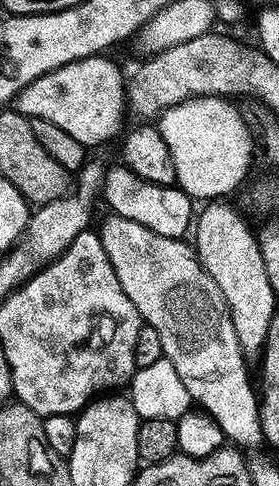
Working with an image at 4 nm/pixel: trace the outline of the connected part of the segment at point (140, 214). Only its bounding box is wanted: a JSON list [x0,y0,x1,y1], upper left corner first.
[101,165,193,239]

